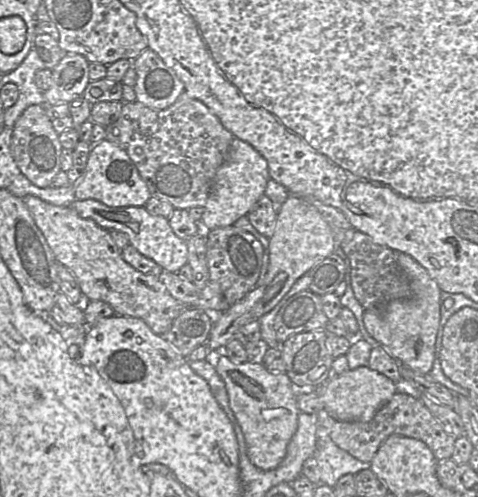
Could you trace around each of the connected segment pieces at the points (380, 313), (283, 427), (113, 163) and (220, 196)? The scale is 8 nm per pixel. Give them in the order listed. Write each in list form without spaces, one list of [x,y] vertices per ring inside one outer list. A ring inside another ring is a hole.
[[[397,252],[397,263],[409,280],[410,298],[392,300],[376,309],[366,309],[363,315],[364,325],[370,336],[377,340],[391,357],[414,373],[426,375],[434,362],[442,290],[427,270],[410,255]]]
[[[221,357],[216,371],[225,384],[229,406],[244,435],[250,462],[263,471],[277,468],[298,427],[300,410],[295,393],[300,387],[286,373],[274,373],[262,363],[235,364],[228,357]]]
[[[106,139],[90,145],[86,168],[74,187],[76,200],[93,199],[109,207],[145,206],[152,195],[128,154]]]
[[[234,137],[225,161],[216,172],[204,206],[202,222],[209,230],[233,225],[239,218],[247,215],[260,197],[265,195],[269,179],[267,160],[249,143]]]

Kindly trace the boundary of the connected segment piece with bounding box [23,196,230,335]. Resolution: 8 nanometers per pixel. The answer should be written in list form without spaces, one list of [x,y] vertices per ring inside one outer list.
[[[26,196],[23,201],[57,263],[68,268],[77,279],[85,301],[104,301],[112,306],[116,315],[139,318],[158,335],[166,334],[175,318],[185,309],[214,309],[223,312],[230,307],[220,286],[215,282],[209,282],[201,290],[192,306],[183,304],[169,293],[158,277],[145,275],[129,265],[122,257],[122,250],[116,246],[110,231],[91,219],[80,217],[72,206],[55,206],[35,196]]]

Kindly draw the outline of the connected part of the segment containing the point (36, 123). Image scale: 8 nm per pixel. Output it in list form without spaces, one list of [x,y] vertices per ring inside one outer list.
[[[31,105],[17,119],[13,127],[10,150],[20,171],[36,186],[52,186],[53,179],[61,171],[62,145],[45,111],[46,106]]]

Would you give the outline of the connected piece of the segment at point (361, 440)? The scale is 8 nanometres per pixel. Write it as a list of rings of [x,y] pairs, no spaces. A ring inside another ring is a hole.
[[[395,393],[369,422],[342,422],[333,419],[324,409],[317,414],[318,426],[327,430],[331,440],[361,462],[371,463],[381,444],[391,435],[417,439],[426,444],[435,459],[440,462],[451,459],[456,438],[447,434],[427,407],[412,396]]]

